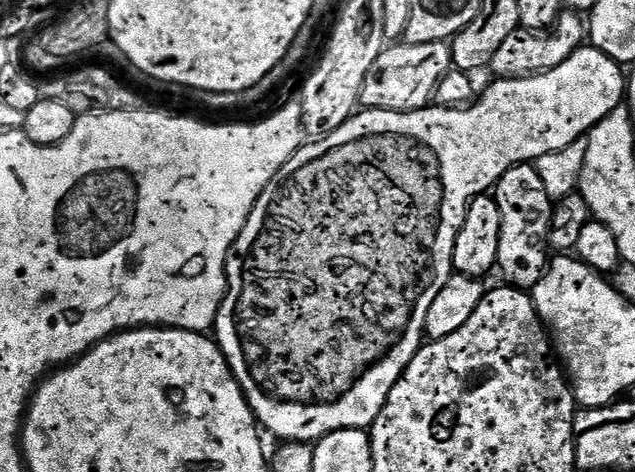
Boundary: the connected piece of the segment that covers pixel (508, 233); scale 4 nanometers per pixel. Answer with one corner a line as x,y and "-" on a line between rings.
524,164
509,168
505,176
493,187
497,208
501,208
501,244
497,248
497,270
503,273
502,281
516,290
534,291
549,265
549,239
553,199
545,192
541,176
534,165

